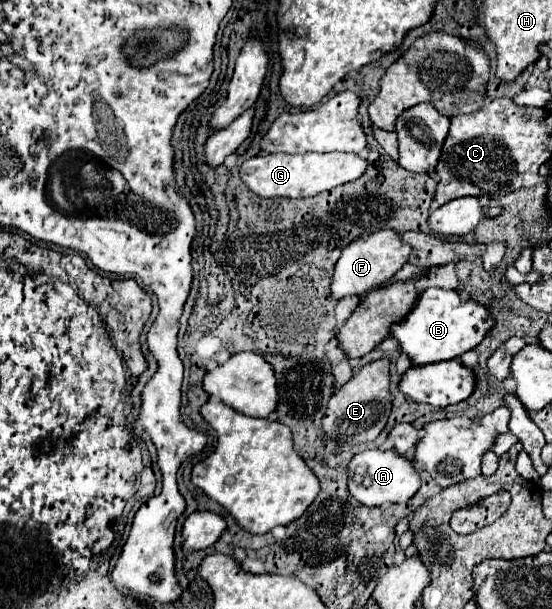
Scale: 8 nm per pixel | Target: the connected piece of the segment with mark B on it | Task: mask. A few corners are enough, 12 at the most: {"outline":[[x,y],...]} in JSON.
{"outline":[[427,288],[391,334],[413,364],[459,358],[493,326],[455,290]]}

